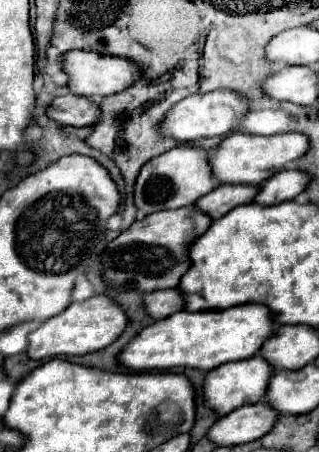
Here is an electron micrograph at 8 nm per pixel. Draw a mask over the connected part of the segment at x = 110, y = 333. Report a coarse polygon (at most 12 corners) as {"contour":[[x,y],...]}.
{"contour":[[98,294],[28,334],[28,356],[110,346],[128,314]]}

